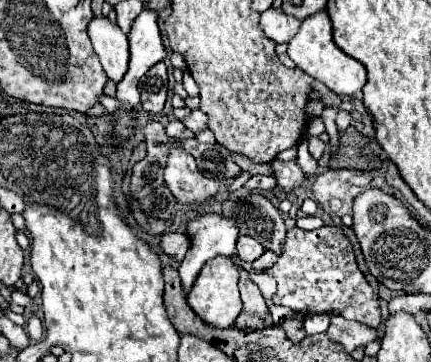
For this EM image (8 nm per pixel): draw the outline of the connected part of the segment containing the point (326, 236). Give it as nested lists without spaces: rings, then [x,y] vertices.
[[[323,226],[313,232],[291,228],[285,238],[283,254],[267,270],[279,288],[273,302],[301,314],[327,314],[337,310],[347,320],[357,320],[369,328],[381,324],[379,296],[373,292],[363,272],[357,268],[353,246],[337,226]]]

